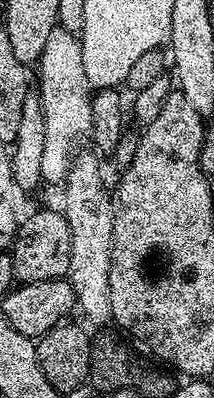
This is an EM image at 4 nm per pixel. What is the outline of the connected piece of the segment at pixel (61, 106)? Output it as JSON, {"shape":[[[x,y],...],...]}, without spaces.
{"shape":[[[56,27],[53,34],[45,42],[45,50],[41,50],[41,58],[37,61],[37,93],[41,106],[44,107],[45,116],[45,150],[42,151],[41,176],[42,183],[62,185],[67,179],[67,171],[71,168],[71,162],[80,147],[79,139],[86,137],[91,130],[91,98],[93,89],[89,78],[85,78],[85,58],[81,58],[83,49],[82,39],[76,33]]]}

